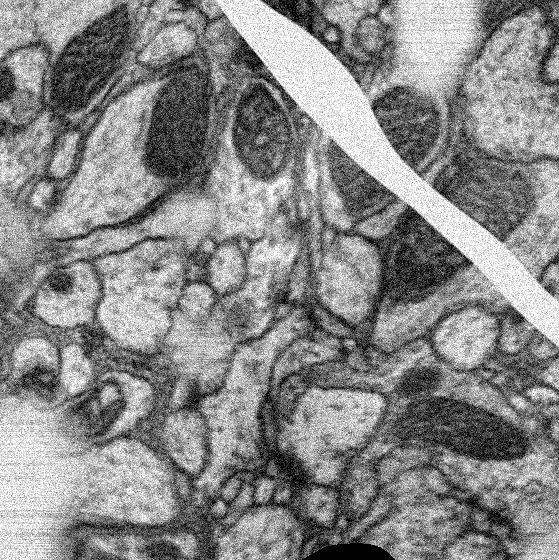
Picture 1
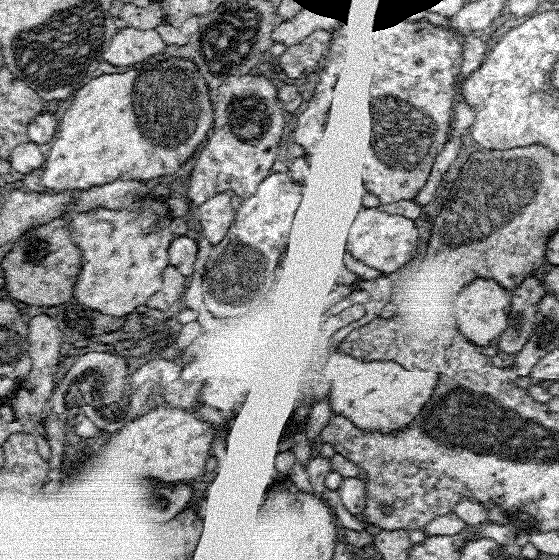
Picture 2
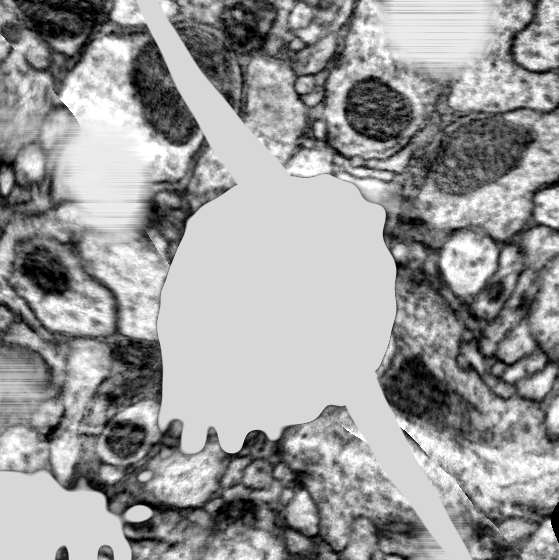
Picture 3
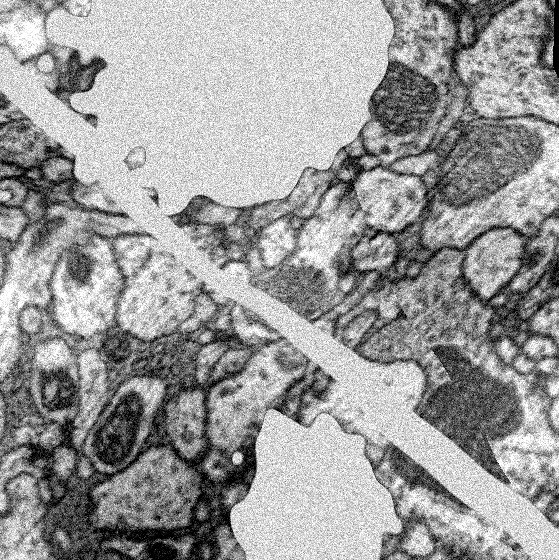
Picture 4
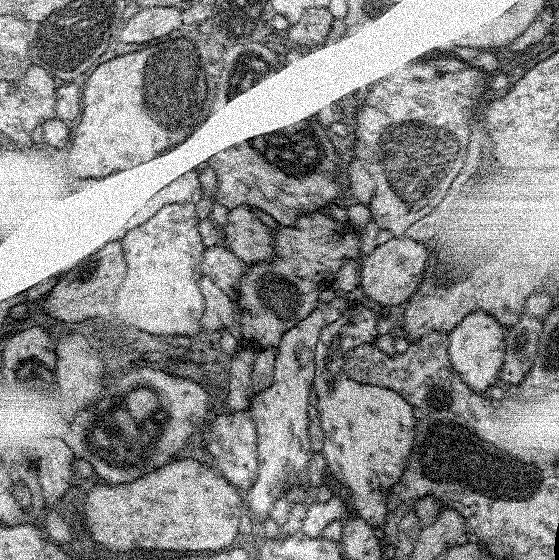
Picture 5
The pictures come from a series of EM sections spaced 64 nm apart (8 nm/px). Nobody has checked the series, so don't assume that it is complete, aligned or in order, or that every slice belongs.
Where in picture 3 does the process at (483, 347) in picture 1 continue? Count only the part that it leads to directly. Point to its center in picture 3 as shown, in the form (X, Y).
(469, 257)

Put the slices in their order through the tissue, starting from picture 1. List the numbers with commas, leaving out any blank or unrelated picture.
1, 5, 4, 2, 3

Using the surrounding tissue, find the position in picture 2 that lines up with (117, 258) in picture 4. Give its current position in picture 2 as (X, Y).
(77, 239)

